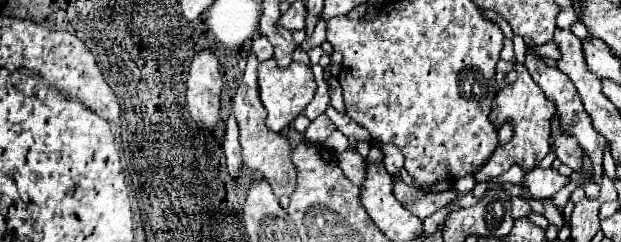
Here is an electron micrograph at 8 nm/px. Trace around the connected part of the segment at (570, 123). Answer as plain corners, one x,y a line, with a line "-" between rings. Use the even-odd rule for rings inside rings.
527,50
527,56
525,56
525,66
527,66
531,78
541,86
543,94
557,106
557,112
559,112
559,116
561,116
561,130
567,132
567,134
571,134
571,136
575,136
575,138
579,140
579,144
583,146
583,150
589,154
591,164
593,164
593,178
595,178
597,182
601,182
601,178
603,178
605,140
603,140
601,134
597,134
597,130
593,128
589,114
585,114
583,102
581,102
581,98
579,98
579,94
577,94
573,82
569,82
569,78
565,78
565,74
561,74
561,70
547,66
541,58
533,56
529,50

